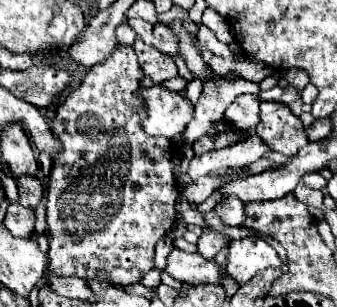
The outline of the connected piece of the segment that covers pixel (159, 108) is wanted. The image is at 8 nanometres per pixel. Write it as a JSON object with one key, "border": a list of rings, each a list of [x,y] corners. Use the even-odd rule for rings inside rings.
{"border":[[[160,86],[140,88],[140,98],[148,108],[148,116],[142,120],[142,130],[150,136],[172,138],[184,130],[190,122],[194,106],[178,92],[168,92]]]}

